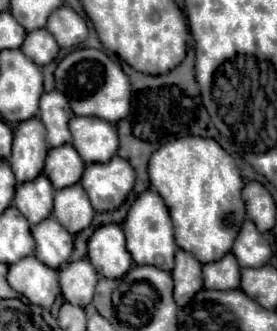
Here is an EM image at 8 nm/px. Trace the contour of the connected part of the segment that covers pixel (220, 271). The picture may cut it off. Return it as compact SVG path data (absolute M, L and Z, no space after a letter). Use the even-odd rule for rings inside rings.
M228 252L228 256L202 266L204 272L204 288L212 290L232 290L240 286L240 266L236 258Z

